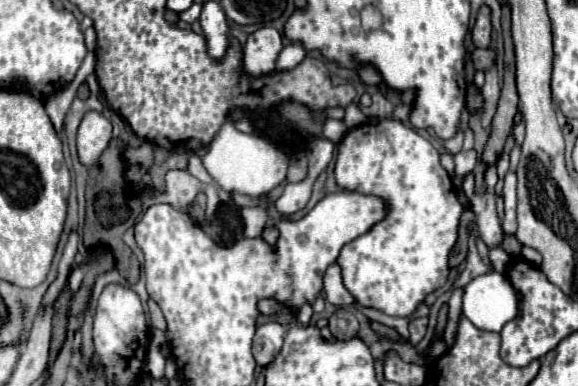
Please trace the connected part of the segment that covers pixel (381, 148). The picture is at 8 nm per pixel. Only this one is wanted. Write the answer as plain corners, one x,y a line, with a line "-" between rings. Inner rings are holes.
383,119
379,123
363,123
349,129
337,147
335,177
337,183
351,191
363,191
369,195
379,195
389,201
389,213
371,231
347,243
339,253
339,265
343,269
343,285
347,279
349,293
357,303
365,307
379,309
387,315
411,317
427,295
443,287
449,279
449,253
455,247
459,235
459,221
463,215
463,205
457,197
455,185
449,173
439,163
437,149
423,139
413,129
405,127
401,121

